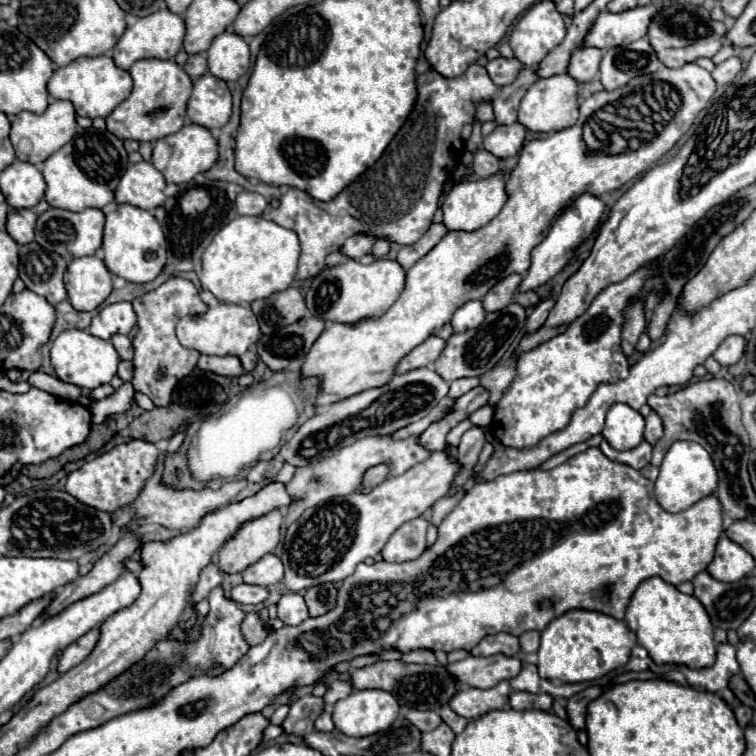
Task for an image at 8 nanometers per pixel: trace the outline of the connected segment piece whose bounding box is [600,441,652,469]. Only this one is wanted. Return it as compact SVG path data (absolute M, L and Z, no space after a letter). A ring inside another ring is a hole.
M602 441L600 443L600 451L608 459L612 459L616 463L622 463L622 465L630 465L634 469L642 469L644 465L650 463L650 457L652 457L652 445L648 441L642 441L638 447L628 449L628 451L616 451L606 441Z

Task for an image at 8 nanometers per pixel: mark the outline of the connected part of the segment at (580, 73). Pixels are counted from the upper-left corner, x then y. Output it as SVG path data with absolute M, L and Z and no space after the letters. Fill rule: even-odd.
M578 49L574 55L570 55L570 63L566 67L566 73L580 85L590 83L598 75L598 65L602 59L602 49Z

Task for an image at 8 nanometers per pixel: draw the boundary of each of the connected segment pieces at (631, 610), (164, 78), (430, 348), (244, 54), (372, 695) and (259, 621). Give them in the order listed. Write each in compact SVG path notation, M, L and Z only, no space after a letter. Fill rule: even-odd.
M650 577L636 587L626 607L624 619L630 631L636 633L638 643L648 651L648 655L656 665L672 663L700 669L710 667L716 659L712 623L702 603L698 603L694 595L680 593L674 585L662 581L660 577Z
M142 59L136 61L128 73L134 81L132 93L106 117L106 129L118 139L134 139L140 143L180 131L186 121L186 101L192 91L192 81L186 71L176 65L176 61Z
M430 337L426 339L422 345L418 345L414 351L410 351L398 365L398 373L406 373L406 371L412 371L412 369L418 369L418 367L426 367L426 365L432 365L440 353L444 351L446 347L446 341L442 337Z
M232 31L218 35L212 41L206 55L208 55L208 71L222 81L236 81L250 67L248 43Z
M354 690L334 705L332 719L338 731L350 737L366 737L390 727L398 713L400 705L388 691Z
M252 611L252 613L248 613L248 615L244 617L244 621L242 621L242 625L240 625L240 631L242 631L246 643L254 647L254 645L262 643L262 639L266 639L266 635L268 635L270 631L276 631L276 629L280 629L282 625L284 625L284 623L282 623L280 619L268 619L268 621L264 621L258 611Z

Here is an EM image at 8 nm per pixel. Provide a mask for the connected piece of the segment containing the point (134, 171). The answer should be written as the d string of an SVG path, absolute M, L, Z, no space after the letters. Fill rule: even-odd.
M140 161L126 169L118 187L116 187L116 203L130 203L134 207L152 211L164 203L164 187L166 181L162 173L148 161Z

